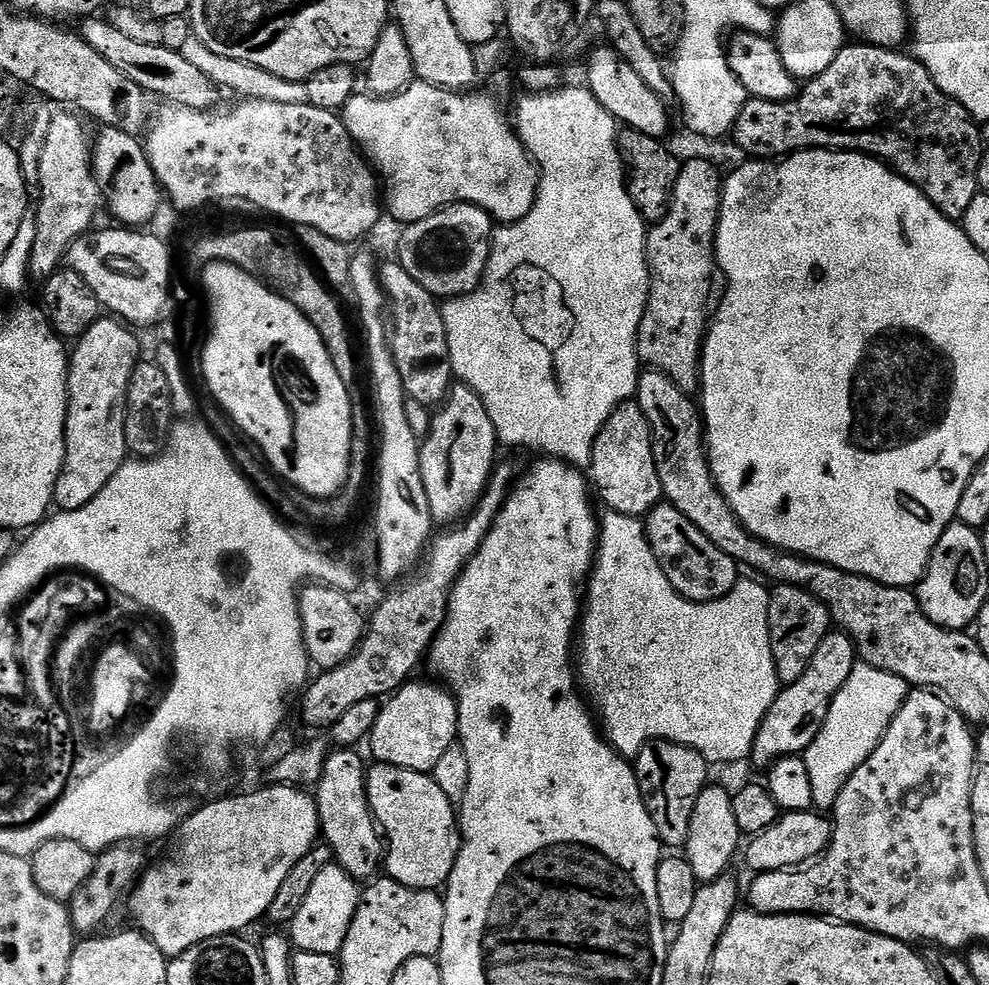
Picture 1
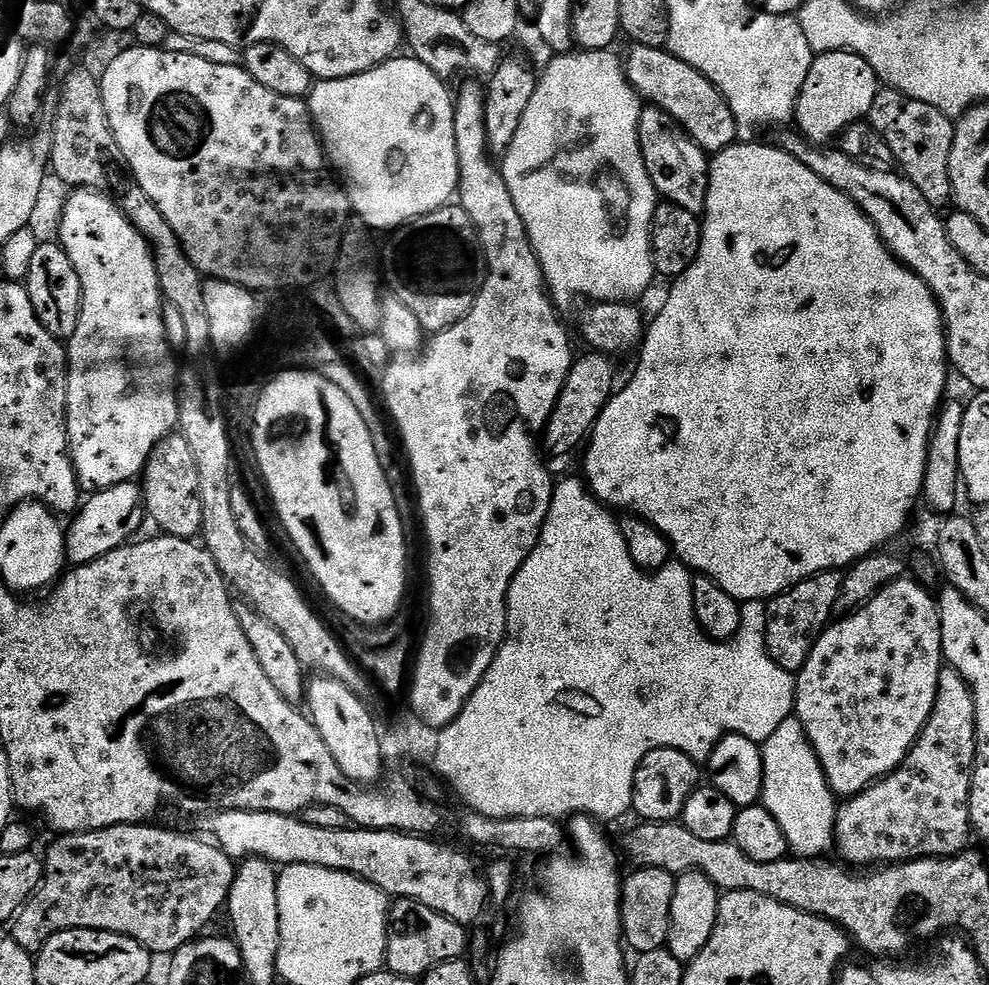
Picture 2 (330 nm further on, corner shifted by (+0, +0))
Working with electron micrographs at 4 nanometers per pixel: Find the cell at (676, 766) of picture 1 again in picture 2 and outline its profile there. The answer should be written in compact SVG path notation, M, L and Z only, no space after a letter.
M659 748L646 754L634 778L632 812L640 815L641 821L653 824L679 821L683 817L684 807L690 794L696 791L701 783L700 772L702 776L702 768L697 761L673 748Z

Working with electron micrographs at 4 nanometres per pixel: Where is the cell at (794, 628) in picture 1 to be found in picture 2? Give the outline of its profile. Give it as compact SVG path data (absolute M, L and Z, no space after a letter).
M843 571L819 572L767 601L766 650L782 670L795 674L800 671L806 658L810 658L810 650L814 650L820 635L833 623L832 612L837 611L836 603L843 581Z

